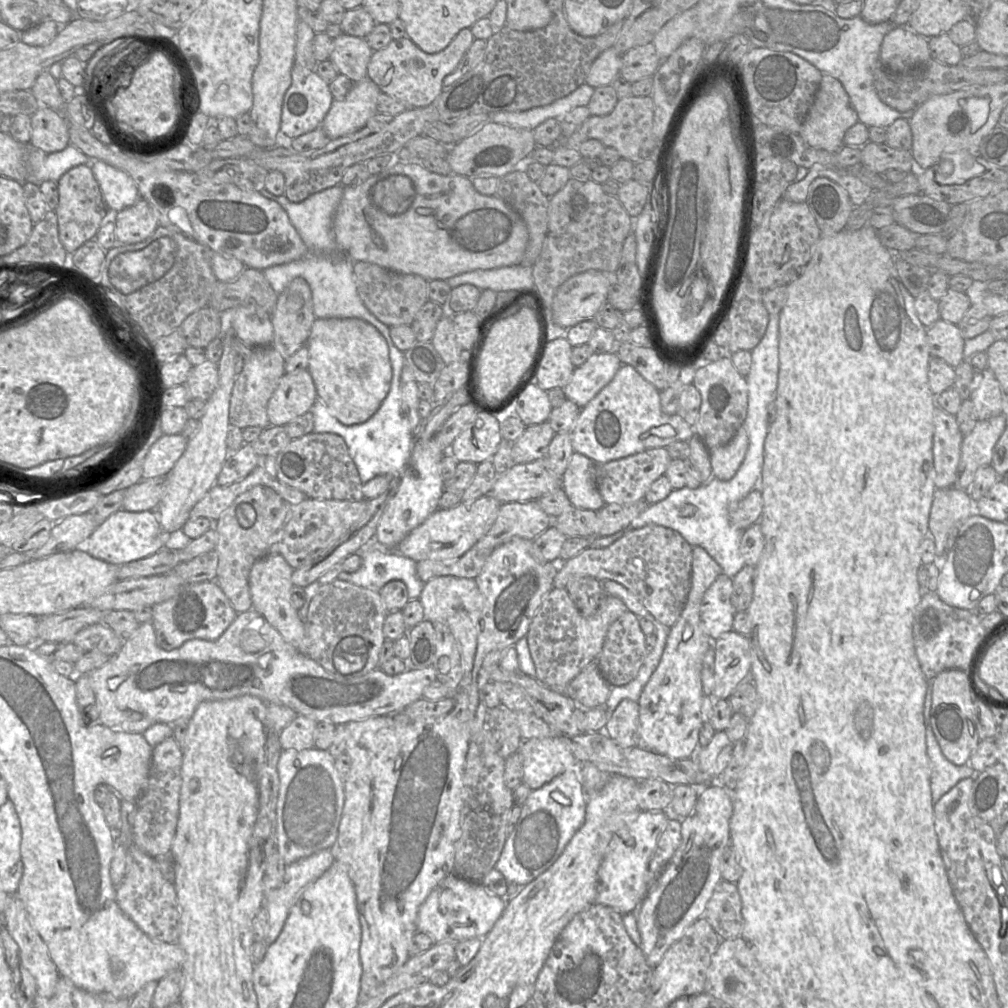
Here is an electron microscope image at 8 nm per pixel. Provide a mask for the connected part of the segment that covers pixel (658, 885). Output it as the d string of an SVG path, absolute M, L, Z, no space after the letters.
M710 783L699 790L693 813L681 820L681 843L636 913L640 949L652 969L686 929L704 916L716 885L722 881L721 859L726 848L731 846L732 815L732 793L720 783Z

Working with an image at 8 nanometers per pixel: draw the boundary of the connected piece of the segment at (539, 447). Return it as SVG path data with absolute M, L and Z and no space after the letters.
M548 421L526 426L522 436L512 444L514 463L529 463L543 459L555 432Z

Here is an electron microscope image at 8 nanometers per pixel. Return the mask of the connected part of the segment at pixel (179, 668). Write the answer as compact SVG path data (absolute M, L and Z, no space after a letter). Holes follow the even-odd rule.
M252 608L238 613L217 640L191 639L173 650L164 650L158 646L152 622L140 624L130 637L123 640L119 652L106 664L89 673L88 679L99 708L99 722L123 732L143 734L155 723L171 725L179 719L189 720L201 702L227 700L243 695L255 696L267 704L287 706L297 715L306 716L316 722L327 721L338 725L395 713L422 698L425 687L437 679L435 667L414 669L410 658L403 661L406 670L397 675L387 675L380 668L354 678L333 674L286 642L281 634ZM245 629L258 631L266 641L265 648L256 653L245 652L240 646L240 635Z

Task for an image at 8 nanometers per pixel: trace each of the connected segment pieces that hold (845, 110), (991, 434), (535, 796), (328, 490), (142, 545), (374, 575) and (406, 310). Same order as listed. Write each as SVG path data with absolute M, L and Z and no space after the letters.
M823 74L799 135L814 148L837 153L844 146L846 132L857 122L859 122L857 112L841 82L828 74Z
M1006 415L978 420L972 431L964 436L958 465L956 487L969 490L977 469L990 465L993 448L1006 427Z
M576 769L567 770L542 787L531 790L518 821L508 834L495 865L508 883L525 886L549 869L583 825L587 795Z
M311 432L290 443L276 454L278 479L312 499L361 501L363 482L344 439L334 433Z
M123 508L101 522L89 536L84 549L93 557L114 565L148 557L165 548L166 535L156 510L131 512Z
M379 550L356 553L363 558L363 565L356 572L341 571L338 579L380 592L393 580L403 581L410 600L419 599L425 583L417 575L417 562L397 552L382 553Z
M354 262L354 277L367 309L389 327L411 325L429 299L429 281L415 274L401 274L369 262Z

